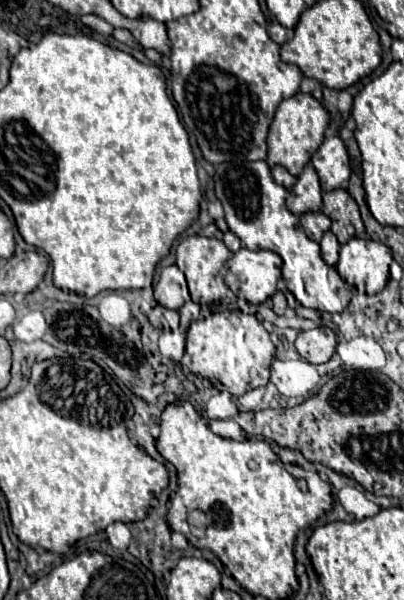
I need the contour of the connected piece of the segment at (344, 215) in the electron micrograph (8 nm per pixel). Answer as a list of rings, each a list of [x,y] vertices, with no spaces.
[[[334,189],[330,193],[324,193],[322,213],[326,217],[330,217],[334,223],[340,221],[342,225],[354,225],[356,227],[356,237],[366,235],[362,219],[360,219],[358,205],[346,189]]]

